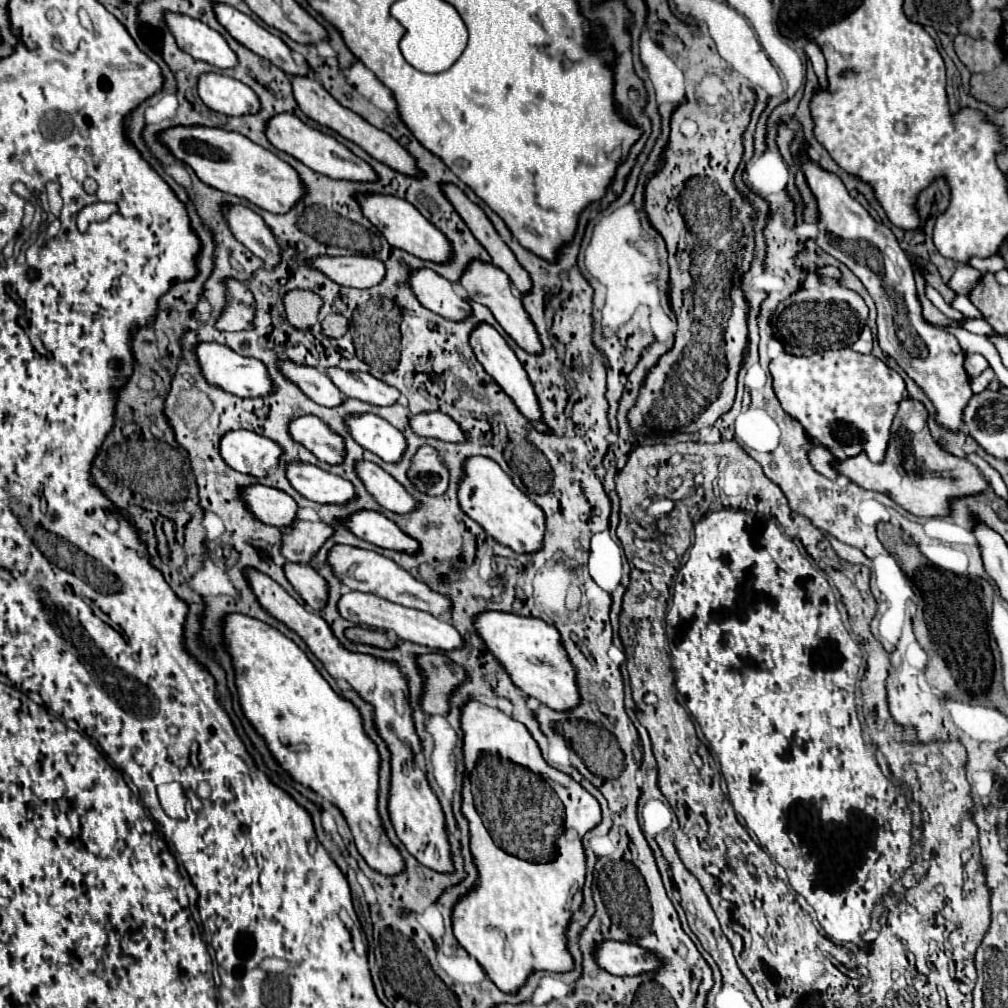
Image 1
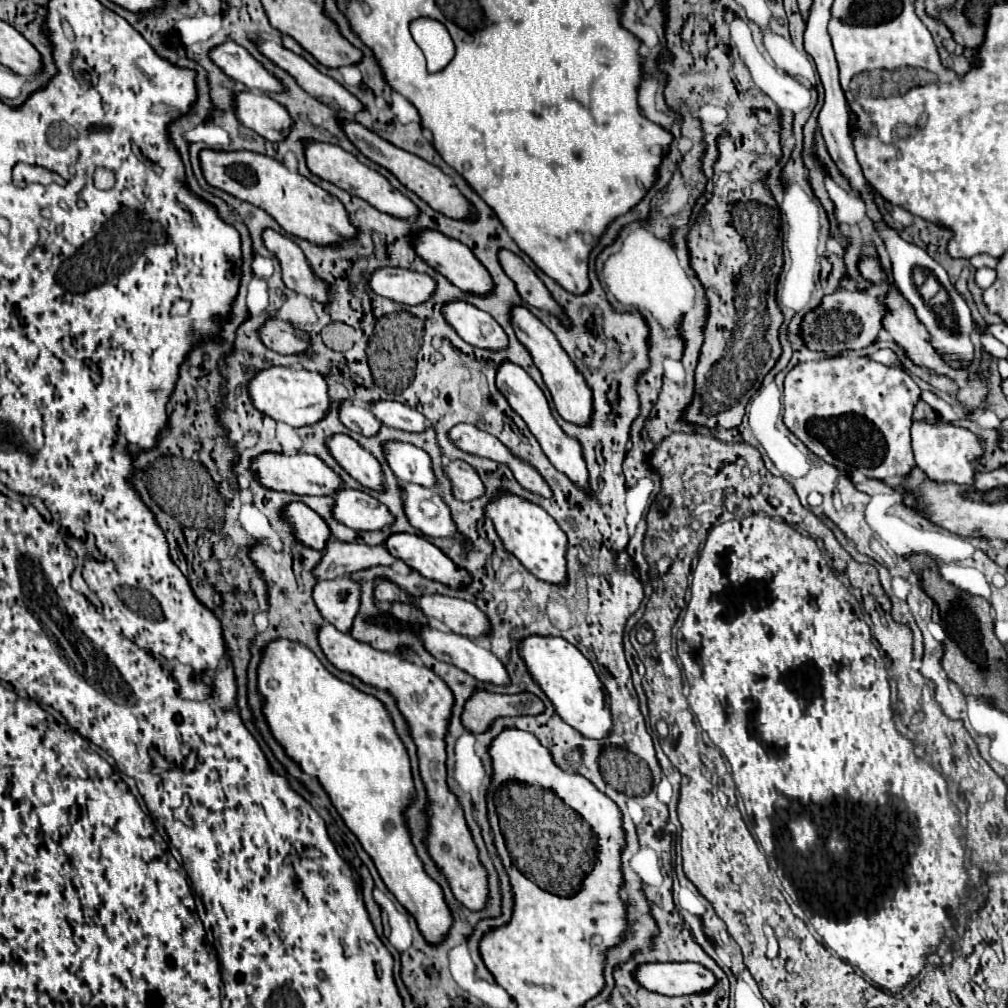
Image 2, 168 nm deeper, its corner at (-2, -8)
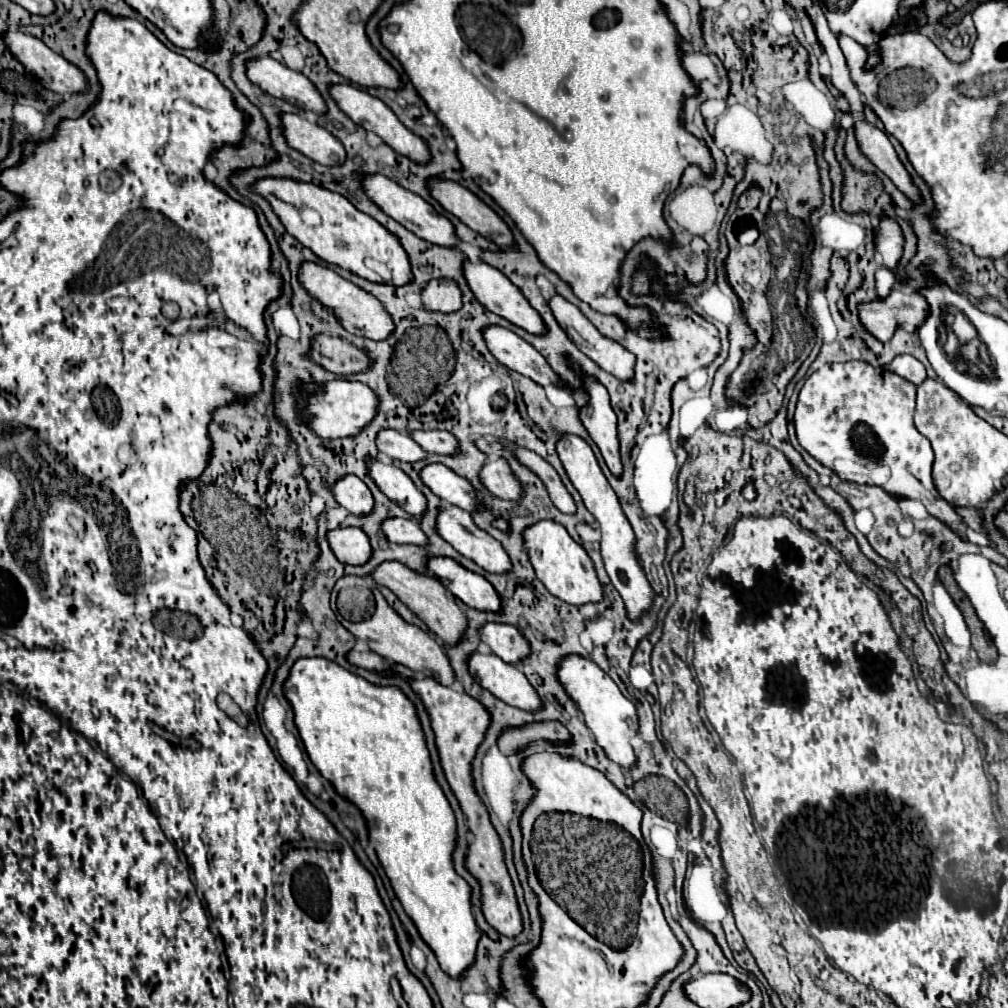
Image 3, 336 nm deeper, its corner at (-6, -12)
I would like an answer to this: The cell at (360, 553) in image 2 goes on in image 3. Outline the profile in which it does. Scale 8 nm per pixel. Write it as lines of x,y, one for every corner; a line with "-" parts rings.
383,562
383,566
379,566
373,572
373,580
379,586
389,588
419,620
423,620
429,630
435,634
435,638
445,644
445,646
455,646
463,640
463,634
467,630
467,616
463,614
463,610
459,610
453,600
447,598
447,590
443,588
443,584
427,574
415,574
413,570
407,570
407,566
399,566
399,562

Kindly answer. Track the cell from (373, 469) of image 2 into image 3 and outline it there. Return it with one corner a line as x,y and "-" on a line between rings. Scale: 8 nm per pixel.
381,460
371,462
371,478
377,482
381,492
397,502
405,512
421,518
427,512
425,494
413,484
413,480
397,466
383,464

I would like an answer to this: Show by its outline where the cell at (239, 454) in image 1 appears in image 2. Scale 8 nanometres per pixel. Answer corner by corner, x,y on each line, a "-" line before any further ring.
261,452
251,460
251,472
257,482
275,492
293,492
293,494
311,494
311,496
329,496
341,488
339,476
329,470
317,456
311,454
283,454
283,452

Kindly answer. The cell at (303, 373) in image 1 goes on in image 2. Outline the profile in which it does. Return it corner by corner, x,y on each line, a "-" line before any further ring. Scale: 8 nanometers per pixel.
341,402
339,404
339,420
353,432
359,432
363,436
377,434
381,422
363,406
357,406
353,402

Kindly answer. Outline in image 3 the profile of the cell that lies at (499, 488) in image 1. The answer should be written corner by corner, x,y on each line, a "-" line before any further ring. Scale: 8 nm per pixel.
543,520
543,522
537,522
535,526
529,526
525,530
525,548
529,552
537,578
545,584
545,588
553,596
573,606
603,600
603,586
595,574
589,554
585,552
585,548
579,542
575,542
569,536
569,532
561,524

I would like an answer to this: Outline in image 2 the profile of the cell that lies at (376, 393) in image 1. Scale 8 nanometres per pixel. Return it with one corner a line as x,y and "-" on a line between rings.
375,400
369,404
369,410
377,420
381,420
391,428
399,428
407,432
425,430
425,416
407,404
395,400

